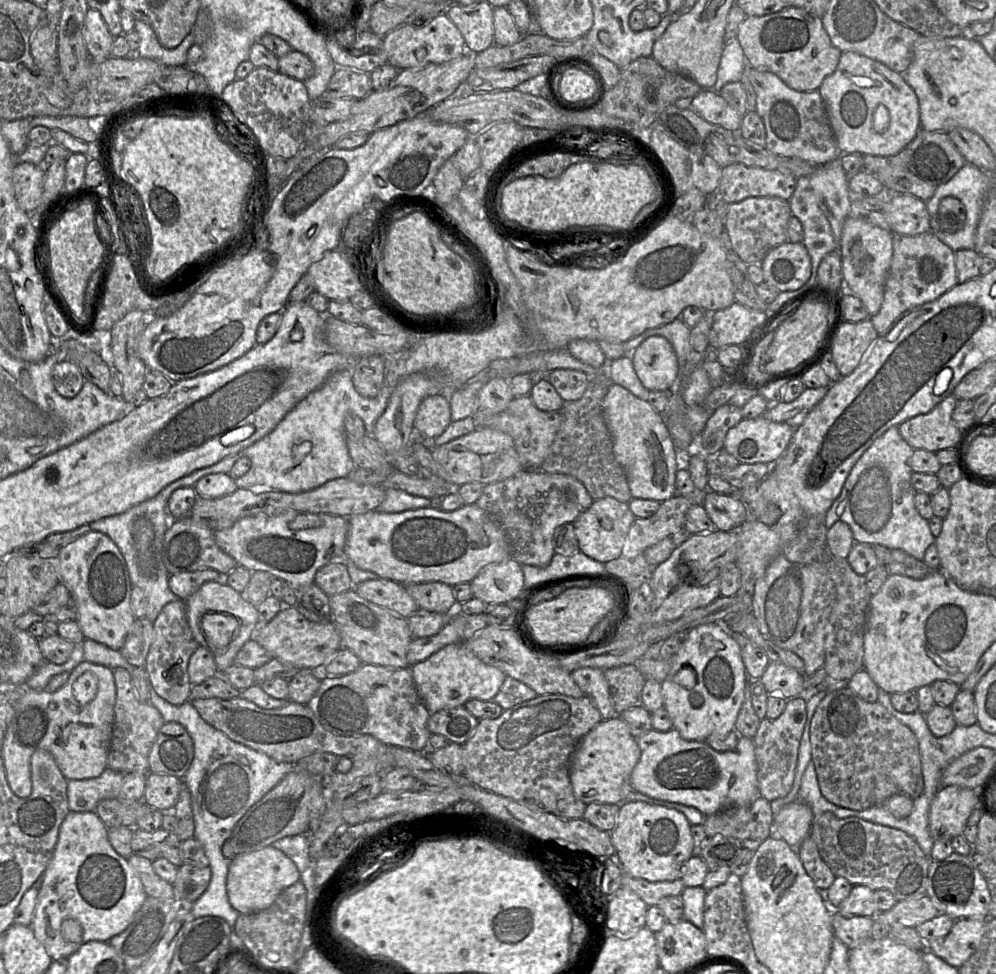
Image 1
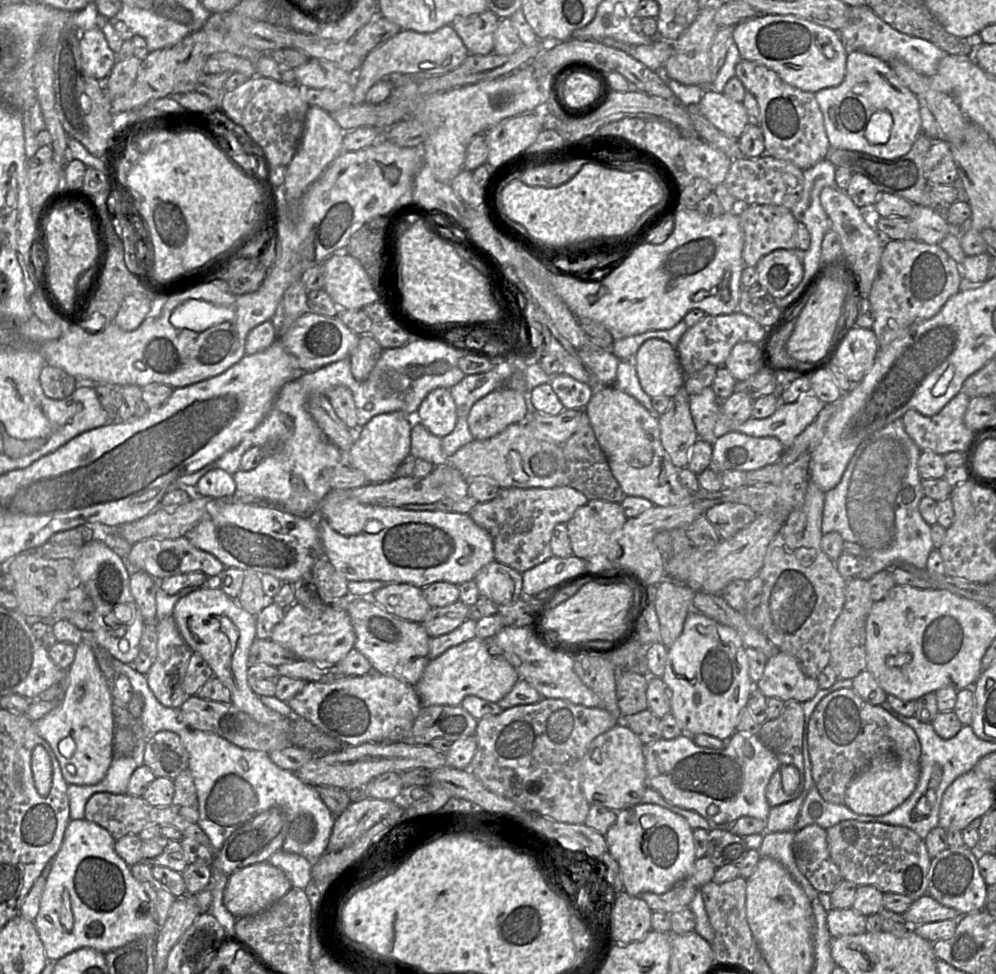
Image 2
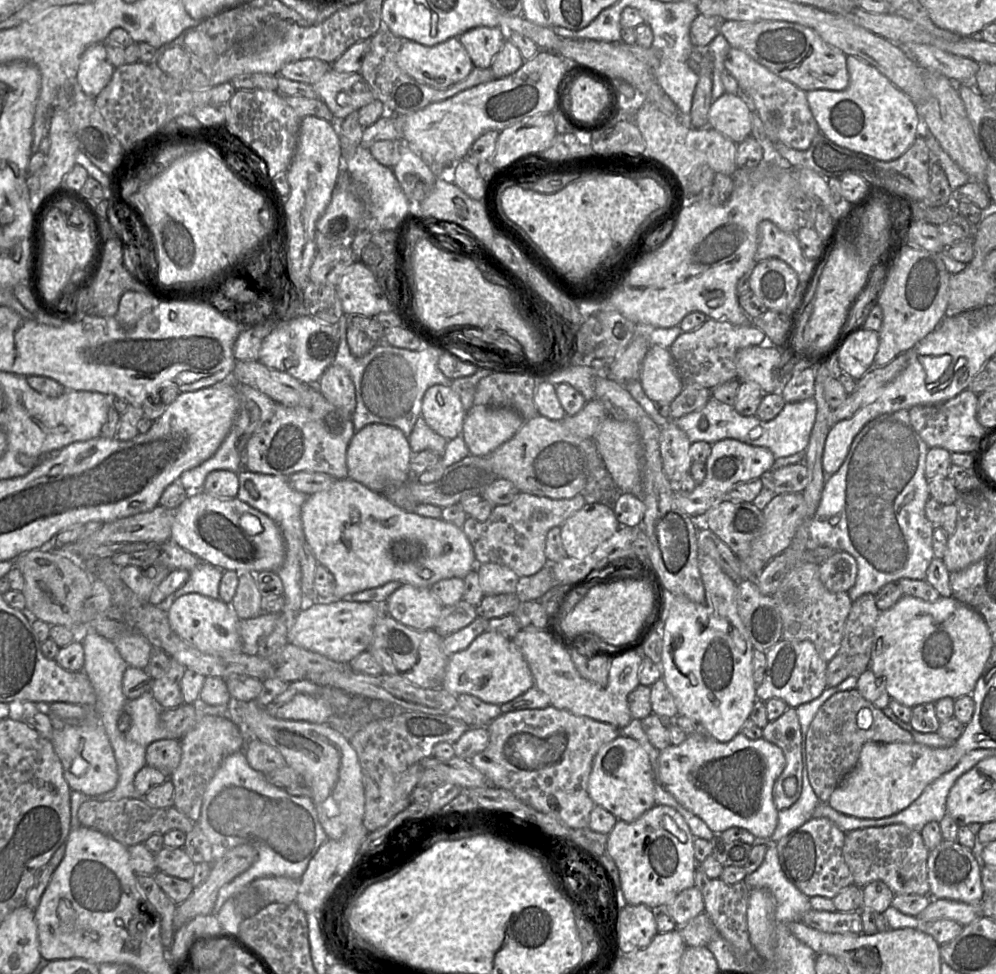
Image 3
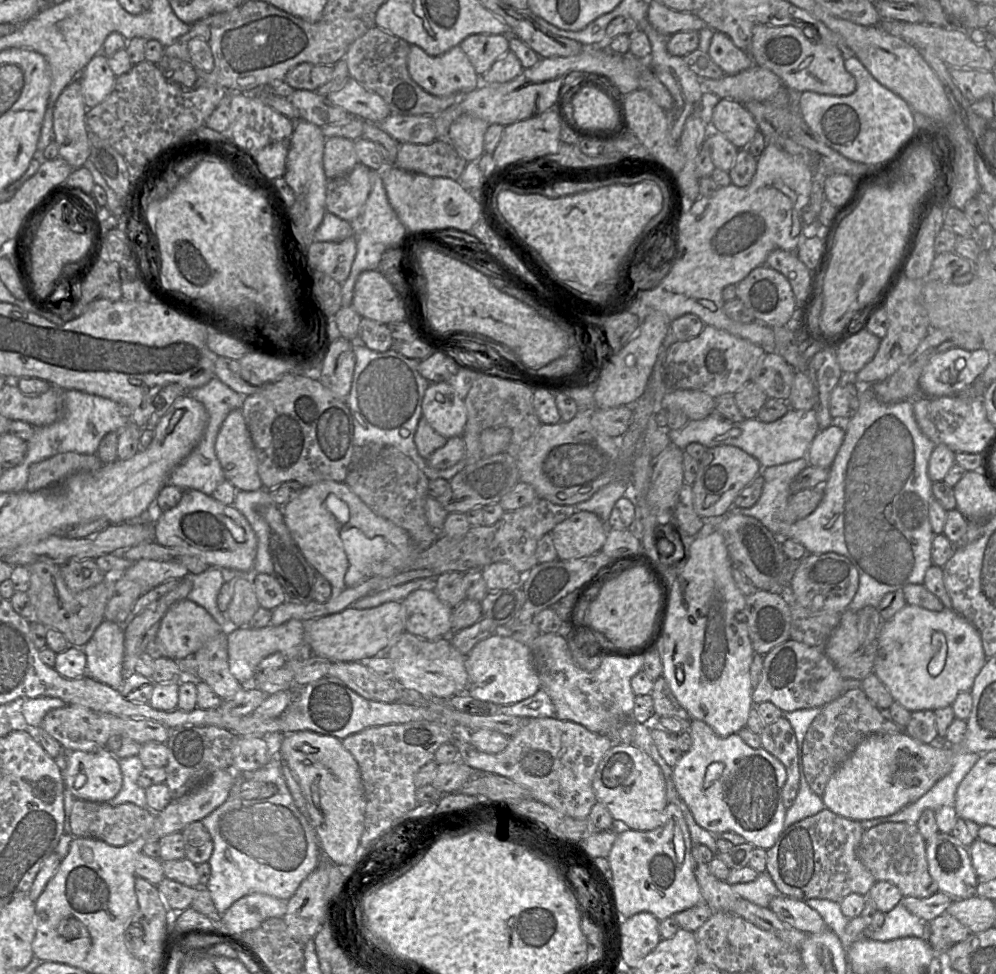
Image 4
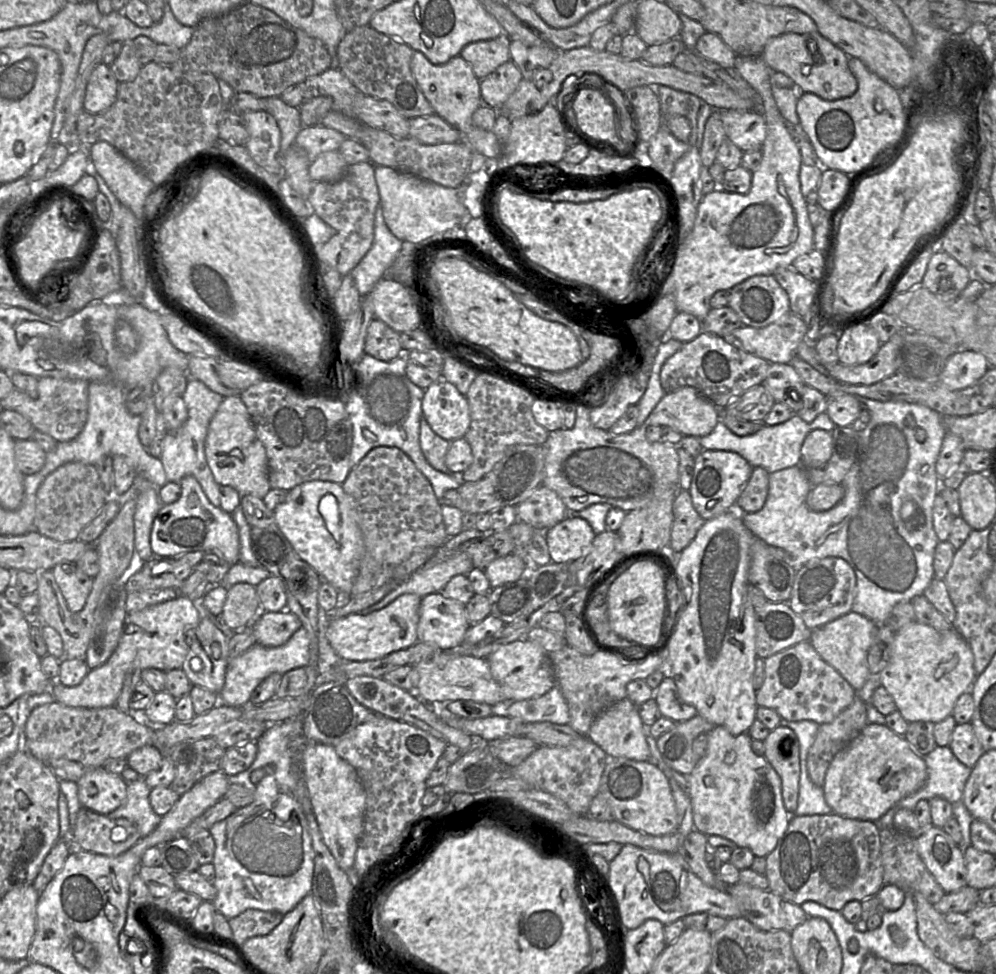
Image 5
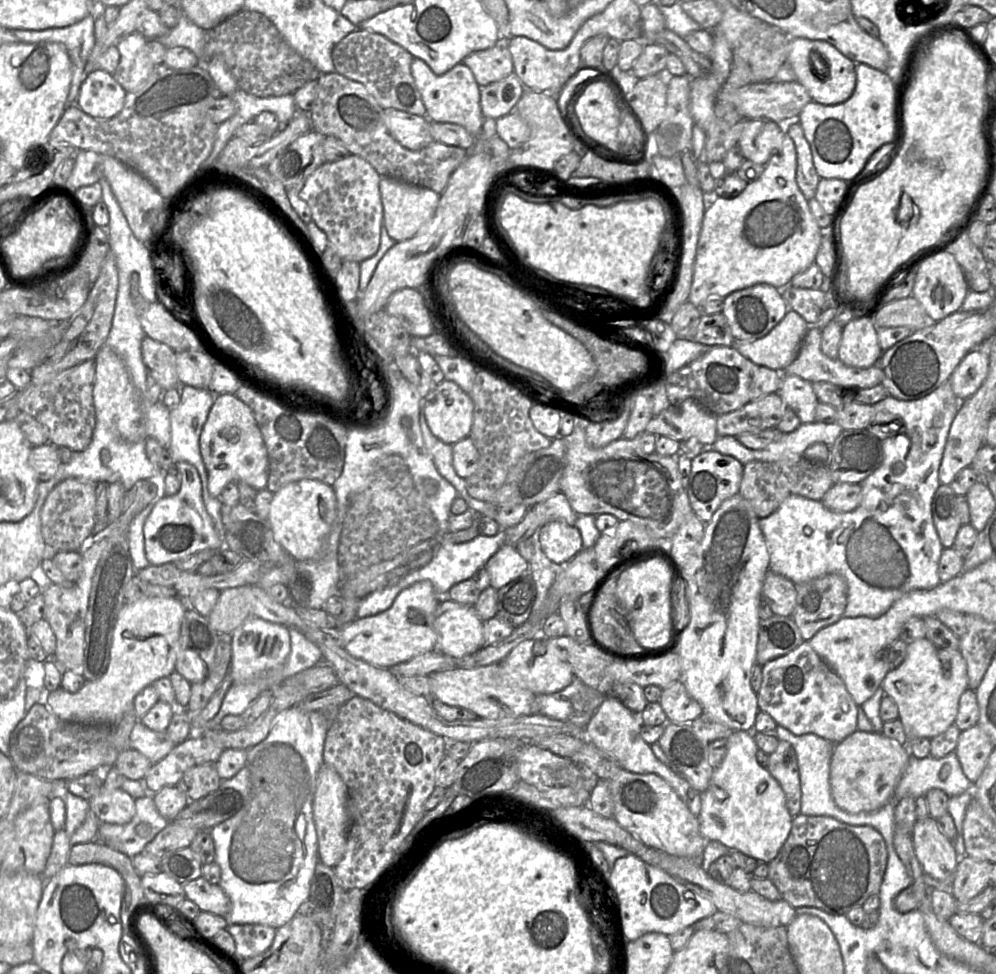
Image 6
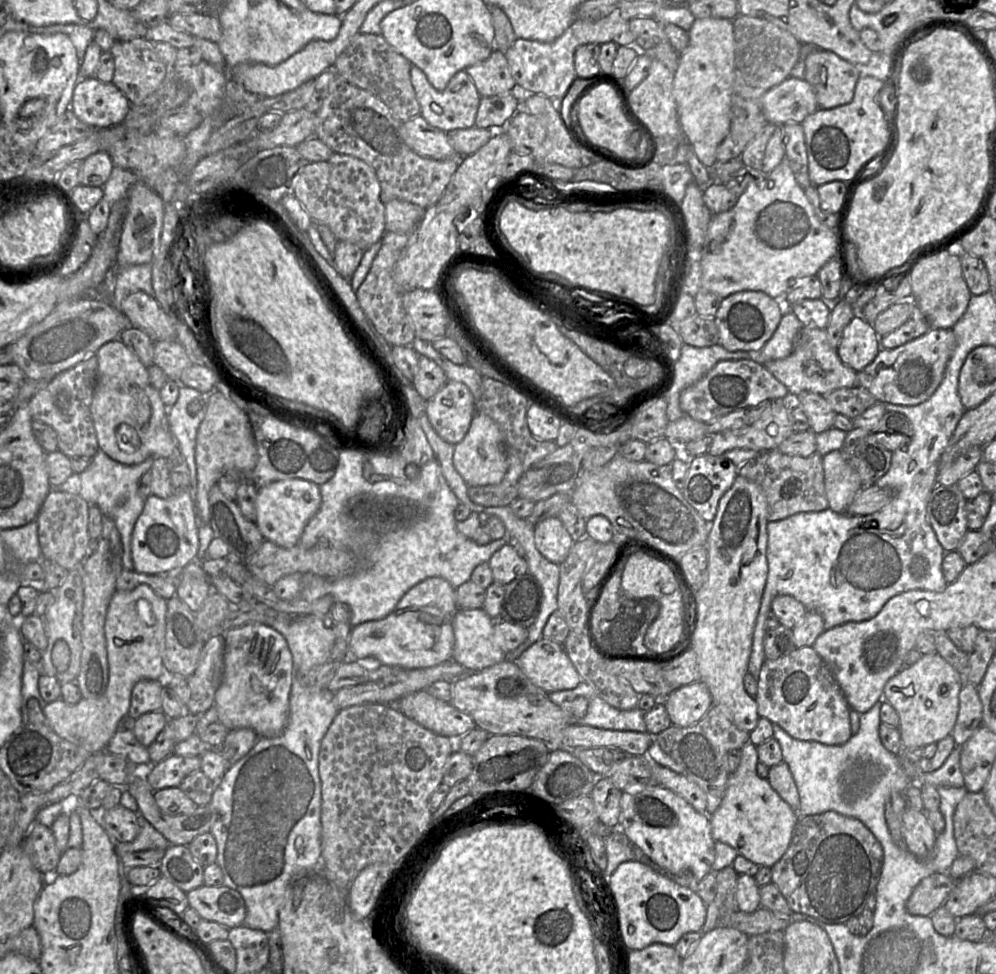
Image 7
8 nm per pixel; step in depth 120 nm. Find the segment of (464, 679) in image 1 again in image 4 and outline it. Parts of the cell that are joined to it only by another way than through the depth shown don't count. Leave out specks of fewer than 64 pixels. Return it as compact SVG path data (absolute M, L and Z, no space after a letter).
M499 632L473 647L466 655L465 668L469 677L468 695L499 706L518 703L533 696L541 688L530 647Z

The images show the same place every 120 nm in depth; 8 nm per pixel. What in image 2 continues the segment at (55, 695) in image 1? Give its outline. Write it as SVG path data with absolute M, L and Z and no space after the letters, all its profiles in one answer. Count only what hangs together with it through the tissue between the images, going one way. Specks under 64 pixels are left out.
M84 633L84 640L76 646L75 659L66 670L62 683L63 698L52 710L34 721L38 734L51 746L68 785L95 785L103 780L113 761L115 733L112 688L100 669L95 656L95 645Z

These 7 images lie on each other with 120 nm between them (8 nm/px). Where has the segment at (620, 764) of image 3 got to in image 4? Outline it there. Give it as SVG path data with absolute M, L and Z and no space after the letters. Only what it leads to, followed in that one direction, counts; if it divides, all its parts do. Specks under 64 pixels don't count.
M614 744L609 749L598 765L593 790L613 819L622 821L629 829L651 831L665 821L668 801L663 773L648 754L633 744Z

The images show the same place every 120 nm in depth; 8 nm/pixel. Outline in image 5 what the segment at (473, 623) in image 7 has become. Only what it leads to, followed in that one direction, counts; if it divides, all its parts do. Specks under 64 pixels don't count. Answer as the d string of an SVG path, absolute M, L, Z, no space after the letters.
M442 592L424 596L419 608L418 642L440 649L458 648L470 627L465 605L447 598Z

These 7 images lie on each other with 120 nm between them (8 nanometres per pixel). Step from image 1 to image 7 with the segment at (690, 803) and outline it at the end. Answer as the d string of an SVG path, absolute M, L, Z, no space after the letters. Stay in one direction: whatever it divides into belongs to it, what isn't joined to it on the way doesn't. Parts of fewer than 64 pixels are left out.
M748 741L741 748L739 766L730 774L719 808L710 815L711 833L715 841L731 846L760 867L771 868L788 849L799 817L771 787L768 779L757 775L757 763L757 747Z

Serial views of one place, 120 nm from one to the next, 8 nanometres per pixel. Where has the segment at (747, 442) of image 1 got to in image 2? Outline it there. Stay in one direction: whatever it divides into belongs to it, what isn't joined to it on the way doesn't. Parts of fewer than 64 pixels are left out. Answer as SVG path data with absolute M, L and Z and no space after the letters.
M737 431L729 432L712 445L712 468L718 474L726 470L744 472L776 463L785 448L776 437L753 437Z

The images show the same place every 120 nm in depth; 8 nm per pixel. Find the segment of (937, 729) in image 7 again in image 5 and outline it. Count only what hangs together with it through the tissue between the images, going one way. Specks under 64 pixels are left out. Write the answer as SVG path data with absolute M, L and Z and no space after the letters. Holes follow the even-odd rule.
M915 621L895 631L889 662L877 677L908 723L923 721L936 724L952 714L957 699L970 691L977 675L973 652L955 628L938 631ZM939 666L944 674L936 679L934 673Z

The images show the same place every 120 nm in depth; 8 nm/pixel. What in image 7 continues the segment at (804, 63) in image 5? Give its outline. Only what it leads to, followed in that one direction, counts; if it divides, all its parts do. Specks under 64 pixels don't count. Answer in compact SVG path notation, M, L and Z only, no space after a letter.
M817 49L805 59L804 79L813 87L822 109L850 103L860 76L858 66L831 51Z

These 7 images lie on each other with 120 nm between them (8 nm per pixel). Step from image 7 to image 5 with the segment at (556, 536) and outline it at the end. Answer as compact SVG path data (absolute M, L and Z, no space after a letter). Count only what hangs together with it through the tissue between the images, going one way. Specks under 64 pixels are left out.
M567 516L545 531L551 562L567 564L583 556L596 534L589 523L580 517Z

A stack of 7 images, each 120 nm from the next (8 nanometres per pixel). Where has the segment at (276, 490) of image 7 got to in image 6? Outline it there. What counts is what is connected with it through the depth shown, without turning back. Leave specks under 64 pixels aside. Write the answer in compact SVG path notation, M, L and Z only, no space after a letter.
M302 479L274 493L267 520L275 540L298 561L316 559L337 516L337 498L331 485L316 479Z

